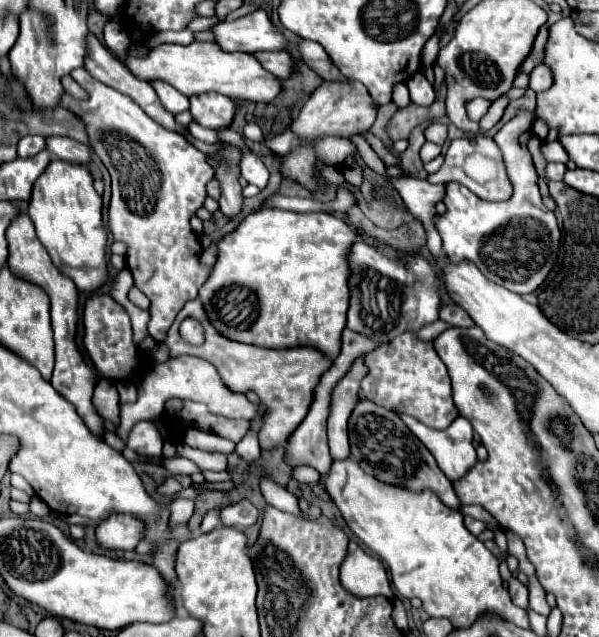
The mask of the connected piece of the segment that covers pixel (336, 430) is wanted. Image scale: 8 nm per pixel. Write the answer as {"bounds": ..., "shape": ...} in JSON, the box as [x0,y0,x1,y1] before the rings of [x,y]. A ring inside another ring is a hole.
{"bounds":[329,358,365,460],"shape":[[[357,358],[347,372],[347,376],[335,386],[333,390],[333,402],[331,402],[331,414],[329,414],[329,450],[333,460],[345,460],[349,458],[349,440],[347,440],[347,420],[357,404],[357,392],[359,382],[365,376],[365,364],[363,358]]]}

